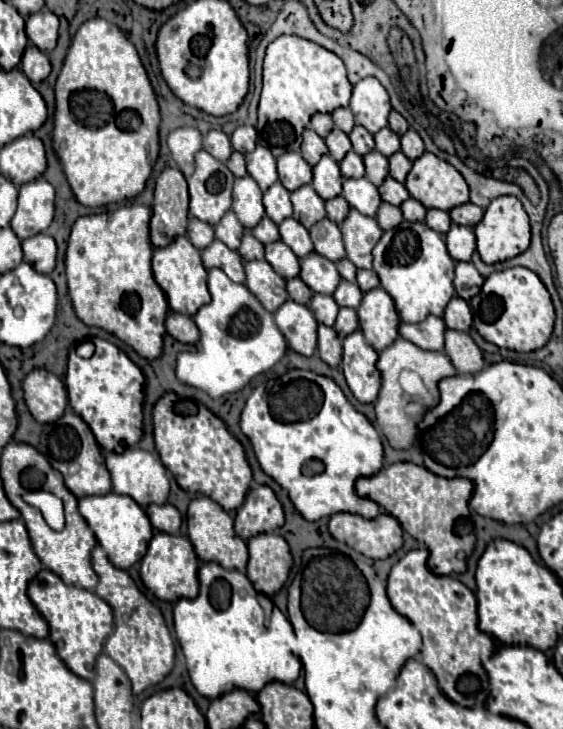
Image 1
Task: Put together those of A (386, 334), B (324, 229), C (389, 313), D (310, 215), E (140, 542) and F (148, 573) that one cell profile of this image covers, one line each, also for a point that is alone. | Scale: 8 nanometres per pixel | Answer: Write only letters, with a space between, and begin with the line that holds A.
A C
B
D
E
F

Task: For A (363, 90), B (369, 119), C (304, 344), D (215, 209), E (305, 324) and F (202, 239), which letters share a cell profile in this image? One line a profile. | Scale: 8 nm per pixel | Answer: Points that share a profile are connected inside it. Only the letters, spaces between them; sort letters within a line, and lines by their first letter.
A B
C E
D
F

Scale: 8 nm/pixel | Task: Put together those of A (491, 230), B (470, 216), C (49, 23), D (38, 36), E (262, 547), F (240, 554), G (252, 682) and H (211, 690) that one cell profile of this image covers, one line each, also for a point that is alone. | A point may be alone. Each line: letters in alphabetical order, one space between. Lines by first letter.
A
B
C D
E
F
G H

